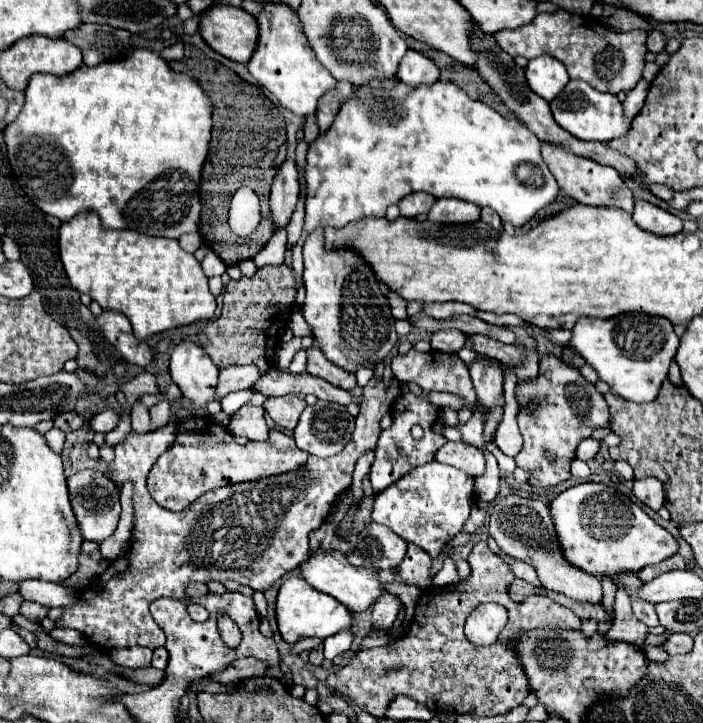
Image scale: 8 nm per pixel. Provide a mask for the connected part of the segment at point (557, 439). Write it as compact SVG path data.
M545 356L539 362L539 376L535 380L527 380L517 388L517 402L523 448L515 462L525 470L533 470L533 476L529 478L533 486L549 488L571 478L569 464L575 458L577 444L583 438L589 438L595 428L603 428L609 422L603 394L599 394L575 368L553 356Z

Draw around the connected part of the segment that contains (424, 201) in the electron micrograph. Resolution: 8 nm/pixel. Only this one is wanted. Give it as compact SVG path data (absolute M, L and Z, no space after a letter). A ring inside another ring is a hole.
M413 192L399 202L399 210L401 210L401 216L409 218L409 216L427 214L433 204L435 204L435 196L427 192Z

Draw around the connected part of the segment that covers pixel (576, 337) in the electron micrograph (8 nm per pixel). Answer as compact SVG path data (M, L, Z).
M635 312L619 314L619 316L613 316L607 320L601 320L601 318L593 320L593 318L583 316L577 320L577 324L571 332L573 332L573 336L571 336L569 346L597 372L599 380L609 384L611 392L617 392L619 396L623 396L625 400L631 400L631 402L655 400L661 382L667 378L669 364L671 364L671 360L677 352L677 346L679 346L679 338L675 336L673 324L667 318L651 316L651 314L639 314L639 312L637 314Z

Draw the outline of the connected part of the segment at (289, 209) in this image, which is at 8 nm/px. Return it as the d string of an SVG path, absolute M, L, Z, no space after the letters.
M287 158L281 168L277 170L277 176L271 186L271 220L275 228L287 226L287 220L291 218L295 204L299 196L299 182L297 182L297 166L293 158Z

